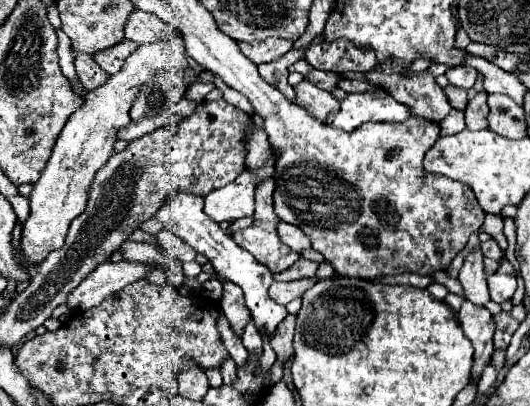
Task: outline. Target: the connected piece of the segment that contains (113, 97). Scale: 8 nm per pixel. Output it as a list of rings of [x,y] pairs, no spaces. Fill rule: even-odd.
[[[174,30],[174,36],[162,42],[140,44],[126,58],[122,70],[108,76],[108,80],[96,90],[88,92],[78,112],[74,112],[68,118],[66,126],[62,128],[52,148],[52,156],[46,168],[42,170],[40,180],[34,184],[34,190],[30,194],[30,216],[22,226],[22,238],[20,238],[22,254],[30,264],[38,266],[40,262],[44,262],[46,254],[64,246],[70,222],[78,218],[86,208],[88,190],[96,172],[114,152],[118,130],[122,130],[122,126],[128,126],[130,122],[128,112],[138,96],[140,86],[154,80],[154,74],[160,70],[172,70],[172,72],[188,70],[188,54],[184,50],[184,38],[180,30]]]

